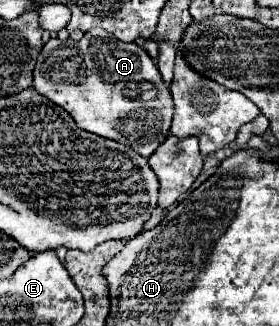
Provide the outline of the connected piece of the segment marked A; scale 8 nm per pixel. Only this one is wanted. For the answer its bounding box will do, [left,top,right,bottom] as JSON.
[33,28,173,158]

